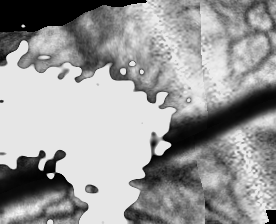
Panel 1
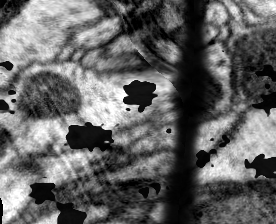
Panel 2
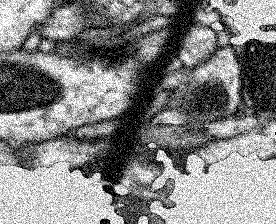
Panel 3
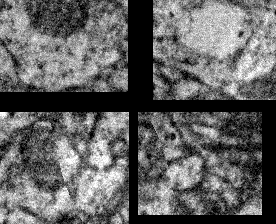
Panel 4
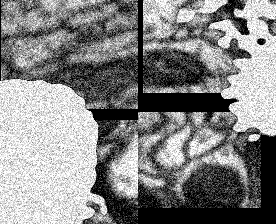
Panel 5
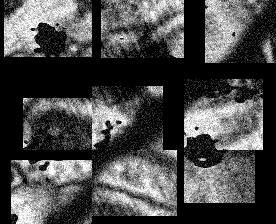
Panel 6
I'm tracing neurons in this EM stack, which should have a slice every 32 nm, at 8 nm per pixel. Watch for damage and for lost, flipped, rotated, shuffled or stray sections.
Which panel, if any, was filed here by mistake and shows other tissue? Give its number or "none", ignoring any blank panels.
4

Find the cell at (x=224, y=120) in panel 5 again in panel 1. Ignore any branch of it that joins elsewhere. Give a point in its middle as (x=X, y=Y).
(x=258, y=18)

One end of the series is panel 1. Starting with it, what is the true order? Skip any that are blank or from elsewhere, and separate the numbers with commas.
1, 3, 6, 2, 5

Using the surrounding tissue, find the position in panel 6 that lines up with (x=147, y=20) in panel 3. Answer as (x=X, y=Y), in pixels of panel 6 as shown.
(x=171, y=17)

